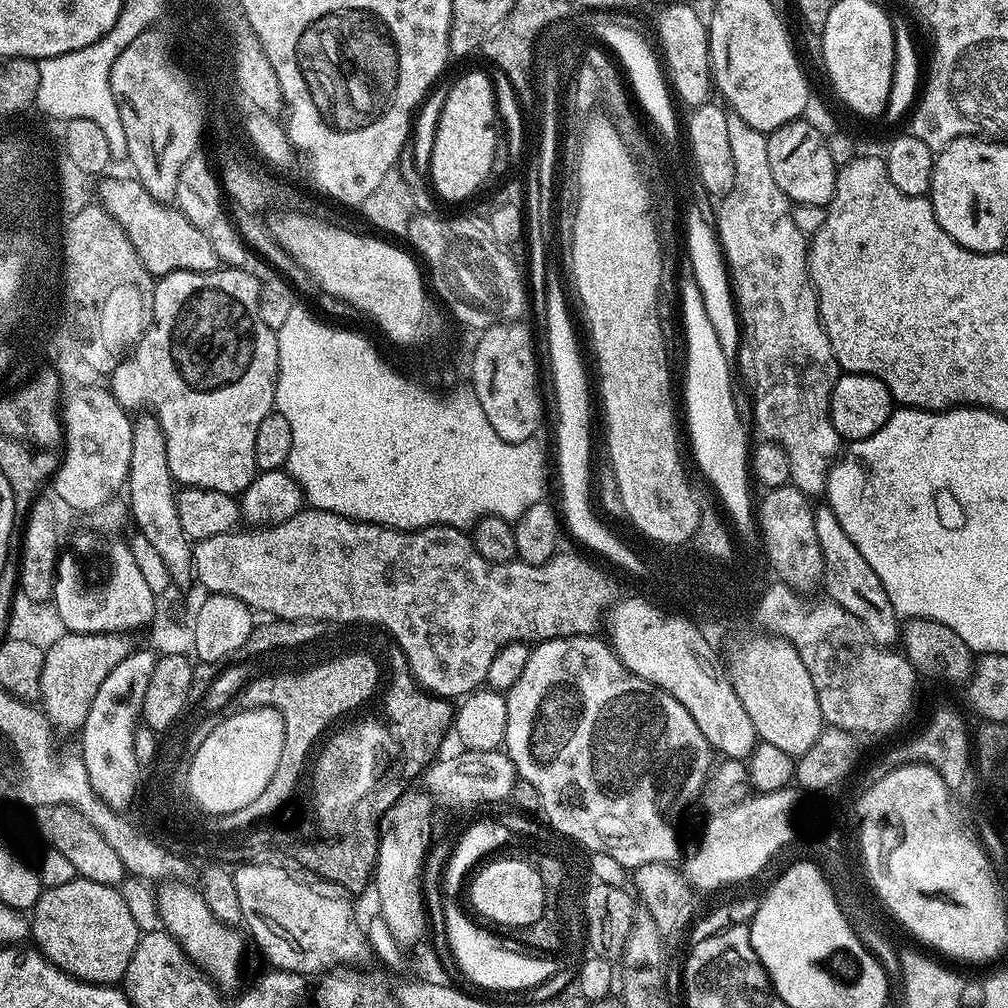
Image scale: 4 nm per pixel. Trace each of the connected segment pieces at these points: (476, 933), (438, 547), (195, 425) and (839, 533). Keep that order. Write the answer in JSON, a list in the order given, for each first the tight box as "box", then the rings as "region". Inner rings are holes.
[{"box":[444,899,553,993],"region":[[[445,899],[444,929],[446,938],[452,936],[450,950],[456,948],[454,958],[465,981],[468,979],[472,986],[486,988],[489,993],[524,992],[546,982],[546,978],[550,978],[549,972],[552,972],[553,965],[546,962],[544,955],[533,954],[519,947],[507,948],[494,933],[479,928],[456,904],[458,903],[455,899]]]},{"box":[192,506,614,698],"region":[[[305,506],[301,508],[298,514],[294,514],[294,518],[286,518],[281,524],[270,524],[267,526],[256,526],[251,530],[244,530],[248,532],[240,532],[241,530],[233,530],[230,532],[223,532],[222,534],[214,534],[205,540],[195,541],[192,547],[192,560],[196,563],[196,576],[200,579],[200,584],[212,594],[226,594],[238,598],[249,608],[255,610],[257,613],[269,612],[269,617],[275,618],[277,621],[332,621],[334,618],[340,616],[345,619],[356,619],[356,617],[363,617],[364,619],[374,619],[381,623],[382,628],[388,632],[389,636],[396,641],[398,647],[405,654],[408,660],[408,666],[415,680],[421,689],[427,690],[431,695],[437,698],[453,698],[452,696],[460,696],[459,698],[467,697],[469,694],[477,691],[487,681],[488,671],[490,670],[490,662],[494,662],[494,658],[498,654],[498,650],[502,650],[507,644],[526,644],[529,646],[535,645],[537,642],[545,640],[557,640],[563,636],[591,636],[597,631],[596,627],[600,624],[600,612],[607,613],[613,607],[614,599],[612,600],[612,584],[608,581],[608,576],[596,564],[591,564],[584,556],[575,556],[572,552],[561,551],[559,554],[552,557],[551,560],[546,561],[545,564],[526,564],[523,562],[513,562],[511,564],[494,564],[494,570],[490,572],[476,572],[476,566],[472,566],[472,560],[462,560],[462,544],[444,544],[444,527],[437,526],[434,528],[417,528],[415,530],[405,530],[403,528],[386,528],[383,524],[365,524],[363,522],[354,522],[348,516],[339,516],[330,510],[322,510],[321,508],[314,508]]]},{"box":[110,266,280,497],"region":[[[223,266],[216,269],[214,272],[171,272],[165,276],[159,277],[156,280],[156,289],[154,290],[154,310],[152,311],[152,323],[148,325],[143,336],[131,353],[124,357],[124,361],[119,364],[110,375],[110,391],[113,398],[122,405],[126,410],[132,408],[140,408],[143,404],[149,404],[151,411],[154,413],[156,421],[162,426],[162,434],[166,438],[166,458],[168,459],[168,471],[172,474],[172,479],[177,485],[187,486],[188,488],[204,488],[208,492],[225,492],[230,497],[235,497],[237,494],[242,494],[249,488],[252,481],[258,475],[258,469],[254,462],[254,437],[258,434],[258,426],[262,422],[262,418],[266,418],[266,414],[274,411],[276,402],[276,378],[280,375],[280,363],[278,362],[278,342],[276,341],[276,332],[270,326],[266,326],[266,322],[262,322],[262,318],[258,314],[258,294],[260,293],[260,283],[254,278],[250,278],[250,274],[242,274],[242,270],[234,270],[233,268],[225,268]]]},{"box":[814,506,902,646],"region":[[[827,506],[817,507],[814,511],[814,527],[818,534],[818,543],[822,550],[824,563],[823,590],[828,591],[827,599],[837,604],[842,610],[854,614],[858,622],[866,630],[866,634],[875,644],[892,646],[897,643],[902,628],[890,598],[886,594],[886,586],[882,586],[878,574],[870,570],[870,562],[862,558],[858,546],[846,538],[846,530],[842,530],[842,522],[834,518],[832,509]]]}]

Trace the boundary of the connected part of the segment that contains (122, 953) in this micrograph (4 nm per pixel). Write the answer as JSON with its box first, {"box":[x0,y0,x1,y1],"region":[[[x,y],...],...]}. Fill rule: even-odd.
{"box":[30,878,141,986],"region":[[[78,878],[74,882],[66,882],[66,886],[43,889],[38,902],[30,909],[30,936],[31,939],[36,939],[34,944],[40,955],[66,975],[73,976],[75,980],[84,980],[87,984],[112,986],[123,981],[126,966],[141,935],[126,902],[122,902],[119,887],[111,884],[99,884]]]}

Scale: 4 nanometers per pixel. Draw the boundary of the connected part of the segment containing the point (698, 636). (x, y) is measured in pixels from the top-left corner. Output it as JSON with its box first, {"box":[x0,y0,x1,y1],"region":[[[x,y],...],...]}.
{"box":[610,595,758,761],"region":[[[639,595],[619,604],[620,601],[610,612],[610,643],[616,657],[638,678],[646,678],[646,682],[682,702],[706,742],[719,755],[721,752],[729,761],[750,757],[758,743],[754,722],[750,722],[750,714],[746,714],[746,706],[742,706],[731,680],[721,673],[720,677],[715,666],[708,664],[714,660],[714,654],[706,650],[703,631],[686,617],[665,616],[656,608],[645,606]]]}

